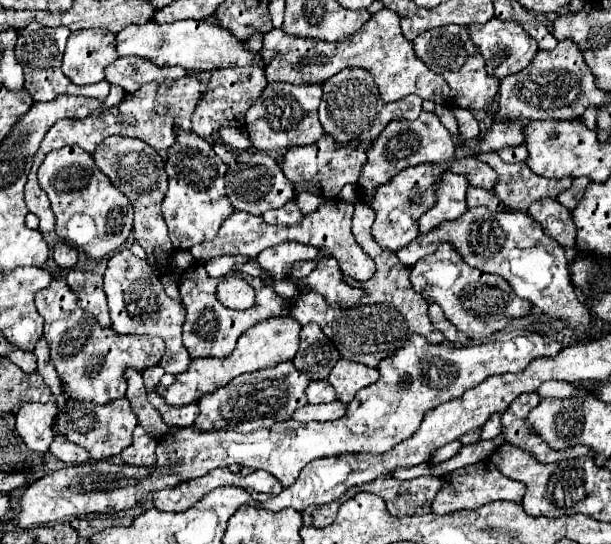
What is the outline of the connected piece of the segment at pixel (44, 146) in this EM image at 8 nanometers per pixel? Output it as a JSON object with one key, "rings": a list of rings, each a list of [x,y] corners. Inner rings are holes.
{"rings":[[[185,74],[179,80],[167,80],[161,84],[147,84],[143,88],[139,88],[137,92],[127,94],[119,106],[113,106],[107,110],[99,108],[93,114],[89,114],[85,120],[57,120],[49,128],[49,132],[45,134],[45,138],[35,154],[35,160],[33,160],[33,166],[29,172],[29,182],[25,186],[25,204],[27,204],[29,212],[33,212],[39,218],[39,232],[51,232],[55,226],[55,216],[51,212],[49,198],[37,184],[37,170],[39,170],[43,158],[51,150],[63,148],[67,144],[77,144],[85,152],[93,154],[93,150],[101,144],[101,138],[107,138],[113,134],[141,138],[149,146],[153,146],[157,152],[167,150],[175,140],[175,128],[191,132],[191,116],[193,116],[193,110],[197,108],[197,102],[201,100],[201,94],[203,94],[201,80],[195,74]]]}

